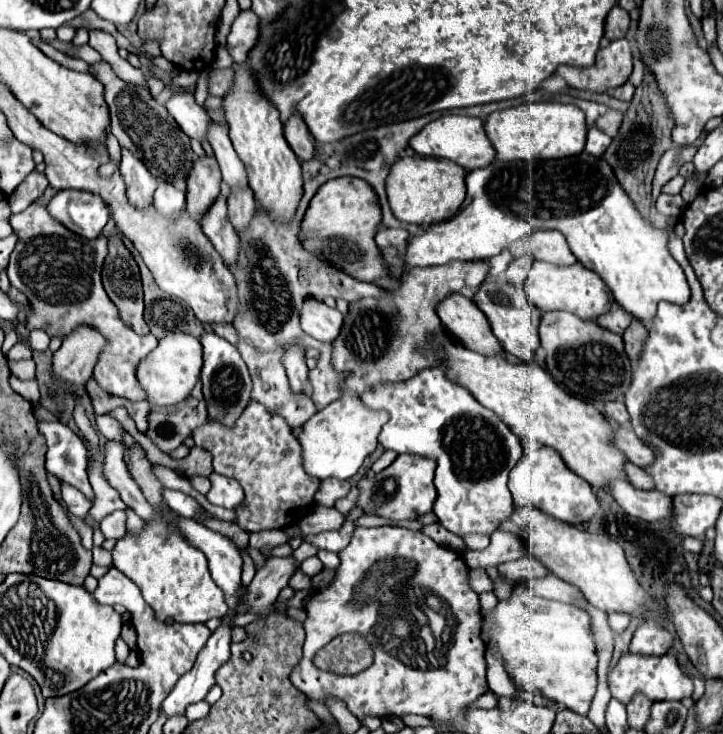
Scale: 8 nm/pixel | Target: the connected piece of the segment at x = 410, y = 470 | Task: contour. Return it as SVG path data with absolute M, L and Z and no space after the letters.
M401 454L393 460L391 466L387 466L381 474L377 472L373 478L363 478L357 482L357 508L363 508L365 514L381 516L389 522L405 522L405 520L417 520L419 516L433 510L435 500L435 488L433 488L433 460L425 460L421 456Z

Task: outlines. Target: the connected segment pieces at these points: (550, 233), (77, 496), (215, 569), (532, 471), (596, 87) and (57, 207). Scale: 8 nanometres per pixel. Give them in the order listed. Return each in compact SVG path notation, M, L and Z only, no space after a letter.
M535 230L527 240L525 252L531 254L535 260L551 262L557 266L569 266L577 262L567 246L565 236L557 230Z
M61 484L61 494L63 494L63 500L67 502L69 510L79 516L79 518L85 518L85 514L89 512L91 508L91 502L81 494L77 492L77 488L69 488L67 484Z
M179 516L175 522L177 528L181 528L181 534L207 556L209 572L213 580L225 592L225 602L229 610L235 612L243 590L241 584L243 558L239 554L239 548L227 536L209 530L207 526L197 524L195 520L187 520Z
M538 442L537 448L523 449L519 462L509 473L507 485L512 495L514 508L515 506L539 508L541 512L573 526L587 524L599 508L597 496L593 488L589 486L589 482L581 480L581 476L571 472L553 448L539 446Z
M625 38L613 40L607 48L597 52L597 60L589 68L559 66L557 76L565 78L571 88L591 92L611 92L625 84L631 76L631 46Z
M71 188L59 190L47 204L47 210L71 232L85 238L97 238L109 220L109 210L99 196Z

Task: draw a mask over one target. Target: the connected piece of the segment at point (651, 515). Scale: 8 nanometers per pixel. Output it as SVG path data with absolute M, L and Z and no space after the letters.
M613 480L607 492L625 512L647 522L665 522L671 516L671 496L657 490L639 490L627 480Z

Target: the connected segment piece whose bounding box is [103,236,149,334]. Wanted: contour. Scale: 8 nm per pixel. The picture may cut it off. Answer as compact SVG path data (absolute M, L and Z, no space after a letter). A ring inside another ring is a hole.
M119 236L109 238L109 254L103 264L103 286L111 302L119 308L123 322L129 324L137 334L147 334L149 326L143 320L143 284L141 284L139 266Z

